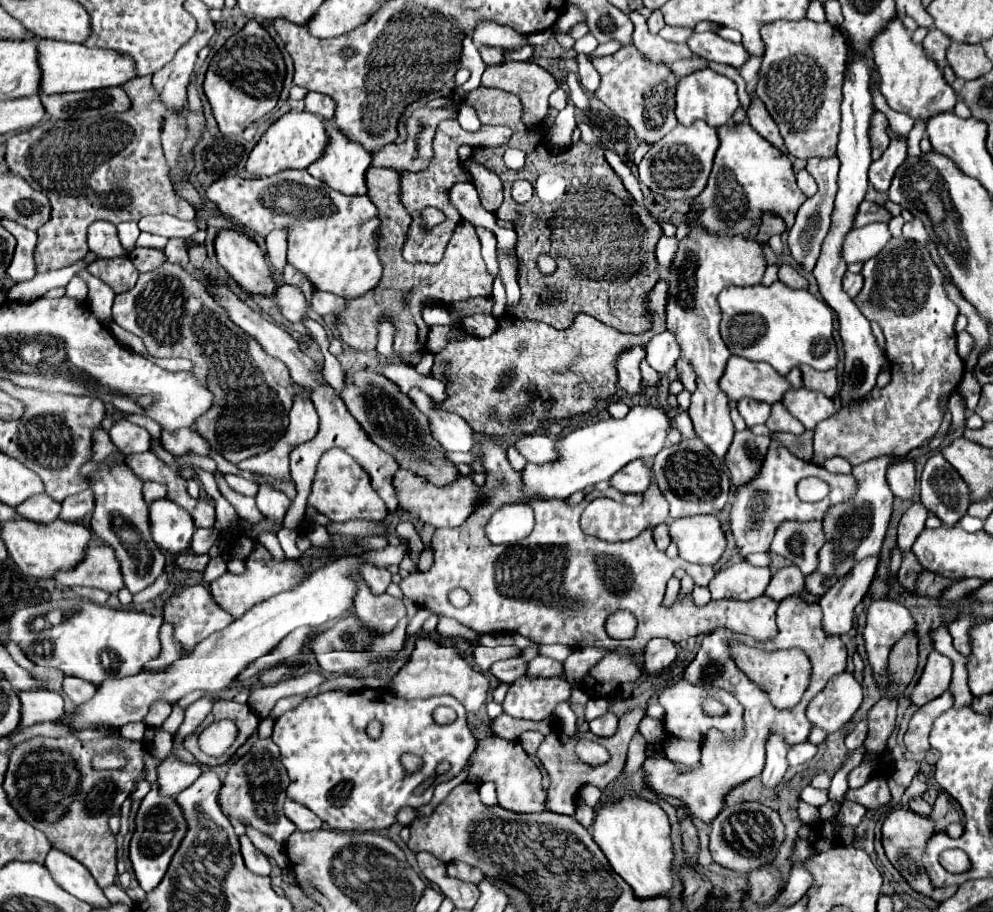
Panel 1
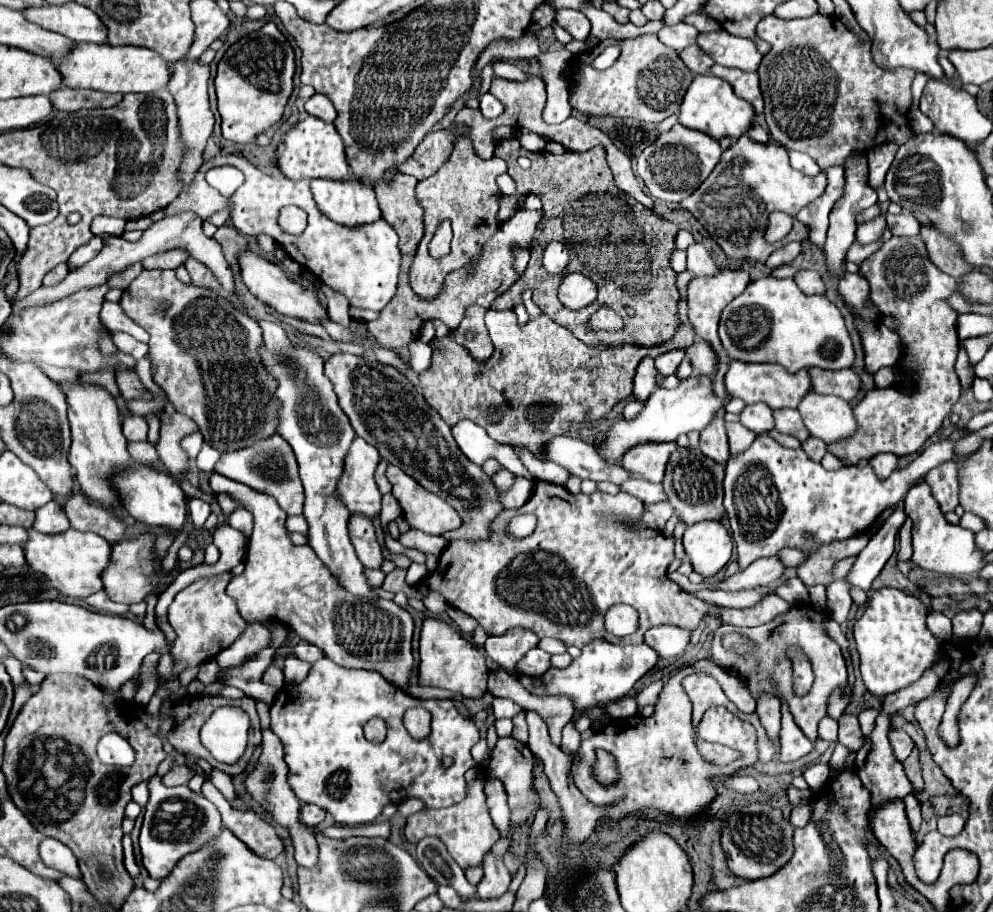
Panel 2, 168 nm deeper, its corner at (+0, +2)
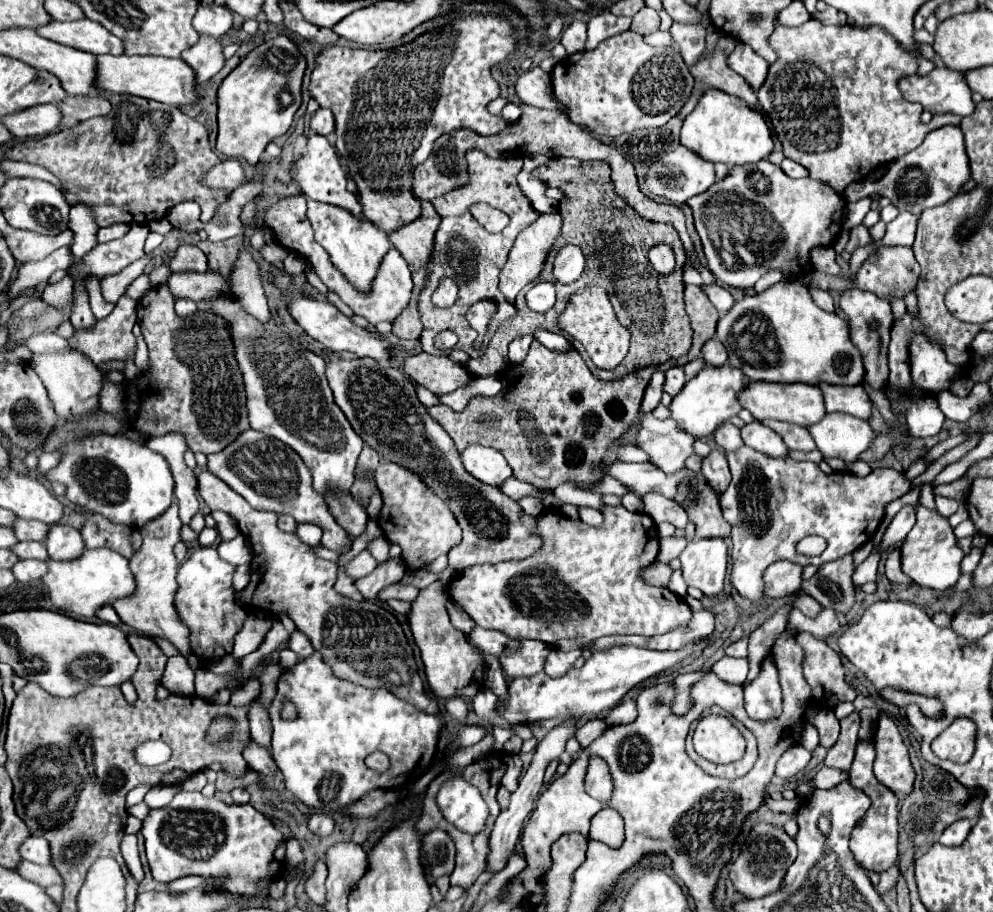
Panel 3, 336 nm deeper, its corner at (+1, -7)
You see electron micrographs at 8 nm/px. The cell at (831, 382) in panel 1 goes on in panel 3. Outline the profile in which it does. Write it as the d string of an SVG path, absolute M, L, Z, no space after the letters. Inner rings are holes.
M818 384L824 394L824 404L828 412L846 412L856 418L870 418L870 398L862 384L856 386L832 386L832 384Z

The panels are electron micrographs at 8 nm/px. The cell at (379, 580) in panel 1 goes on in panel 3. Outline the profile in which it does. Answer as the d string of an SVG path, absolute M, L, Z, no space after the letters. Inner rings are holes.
M328 492L328 508L336 522L346 530L348 538L354 540L366 532L368 514L364 508L358 508L358 504L352 500L352 496L336 496Z

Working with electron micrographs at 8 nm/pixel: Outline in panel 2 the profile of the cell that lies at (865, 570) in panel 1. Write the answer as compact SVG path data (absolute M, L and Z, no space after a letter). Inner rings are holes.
M903 509L893 511L893 515L877 529L877 533L871 537L869 545L857 555L857 561L847 575L847 581L851 585L857 585L861 589L869 589L873 579L879 575L879 571L885 567L887 559L893 555L895 545L895 533L899 533L901 525L905 523L907 515Z

